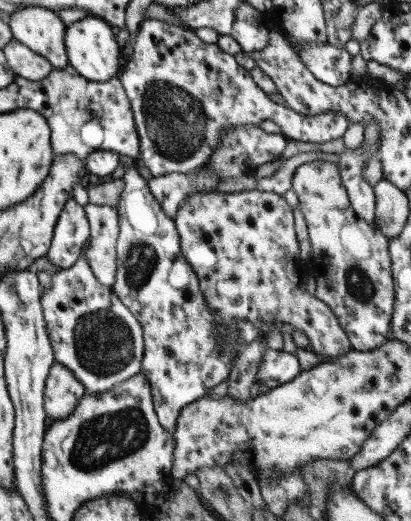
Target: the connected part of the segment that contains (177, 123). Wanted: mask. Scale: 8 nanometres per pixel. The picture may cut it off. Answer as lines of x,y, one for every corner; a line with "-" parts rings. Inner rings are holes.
156,19
142,20
136,41
132,45
132,56
126,67
119,72
120,83
130,102
130,109
138,135
139,154
137,161
156,177
169,173
192,172
198,169
220,145
220,135
227,127
260,125
270,120
278,124
281,134
288,140
306,143
324,143
340,138
349,121
342,114
319,113
300,115
279,100
272,101
252,80
249,71
239,67
234,56
218,49
215,44
206,44
194,36
191,29
176,27

